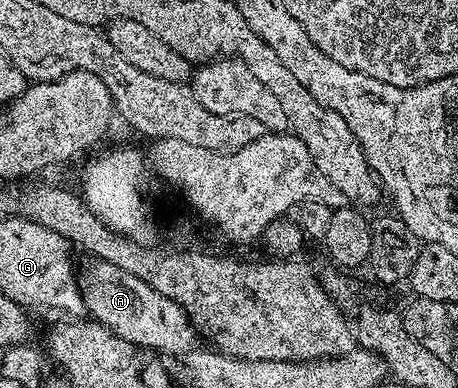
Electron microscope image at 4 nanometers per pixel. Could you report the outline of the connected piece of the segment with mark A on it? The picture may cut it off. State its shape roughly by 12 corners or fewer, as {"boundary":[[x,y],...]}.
{"boundary":[[89,260],[84,309],[133,346],[177,354],[199,334],[138,276]]}

